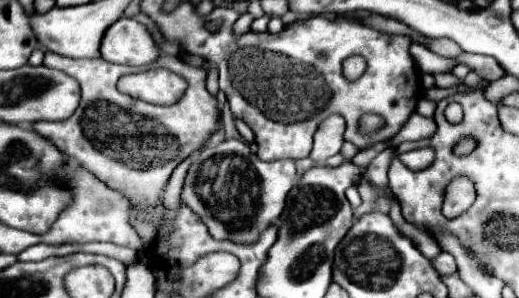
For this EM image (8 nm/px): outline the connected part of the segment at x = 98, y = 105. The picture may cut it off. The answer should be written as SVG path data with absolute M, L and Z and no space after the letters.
M45 53L43 65L47 65L49 69L59 69L63 73L67 73L69 77L77 79L81 85L81 103L77 107L77 111L63 119L63 121L37 121L33 123L33 129L37 133L41 133L43 137L47 137L51 143L55 143L73 163L81 165L83 169L91 171L95 177L99 177L105 185L109 185L115 191L125 193L125 197L129 197L131 201L131 225L137 229L141 243L143 243L143 251L147 251L153 243L155 237L155 225L149 221L149 215L159 207L159 193L163 191L163 185L167 185L167 179L171 177L173 169L185 159L189 157L193 151L201 149L203 143L217 131L221 129L221 119L219 119L219 111L217 111L217 99L213 95L209 95L209 91L205 89L205 71L201 67L189 67L185 65L179 57L171 57L171 55L161 55L153 67L167 67L169 71L181 75L183 79L187 79L189 87L183 93L183 97L175 103L175 105L153 105L153 103L145 103L139 99L133 99L125 93L121 93L117 89L117 81L119 77L129 73L129 67L123 65L113 65L103 61L101 57L97 59L69 59L69 57L61 57L57 53Z

